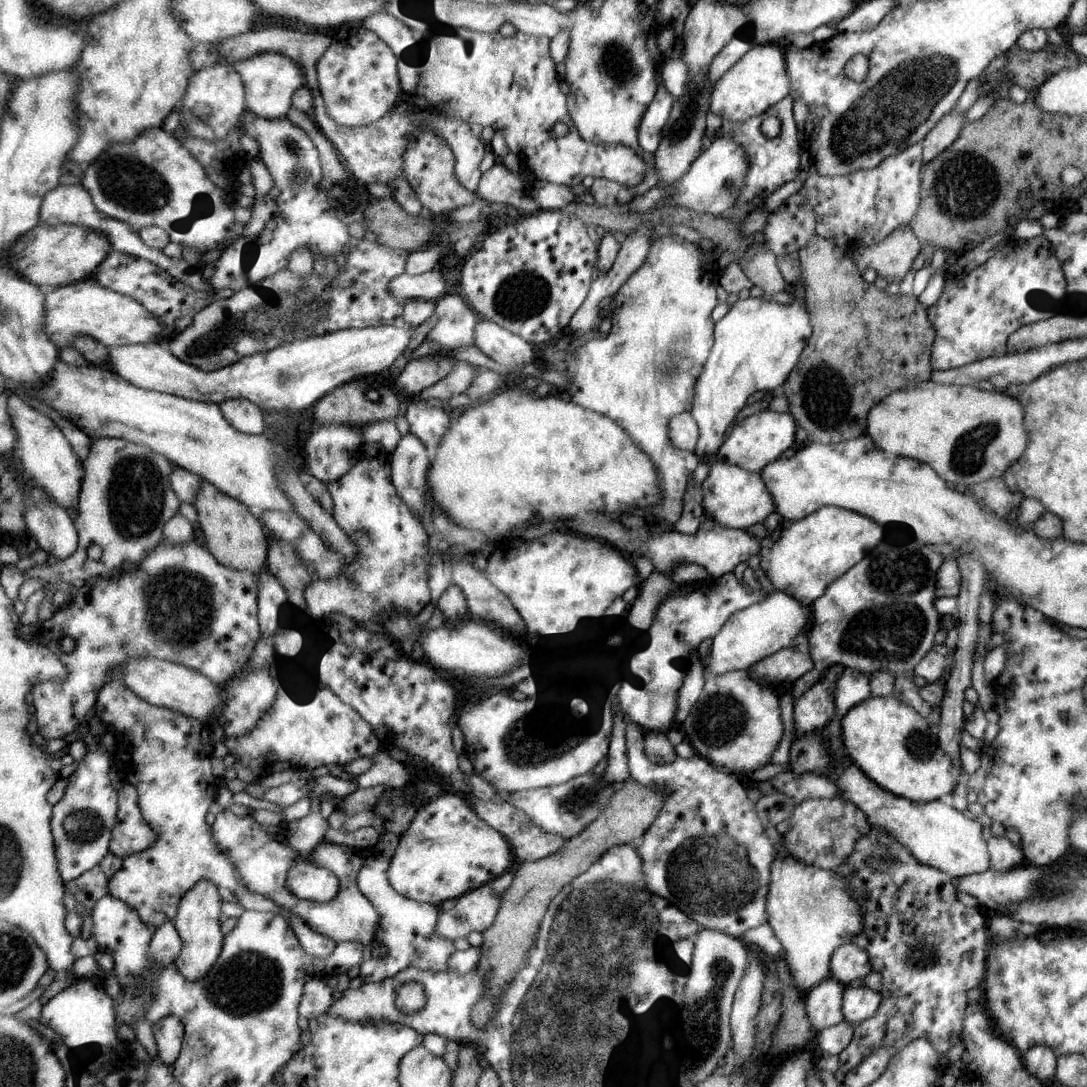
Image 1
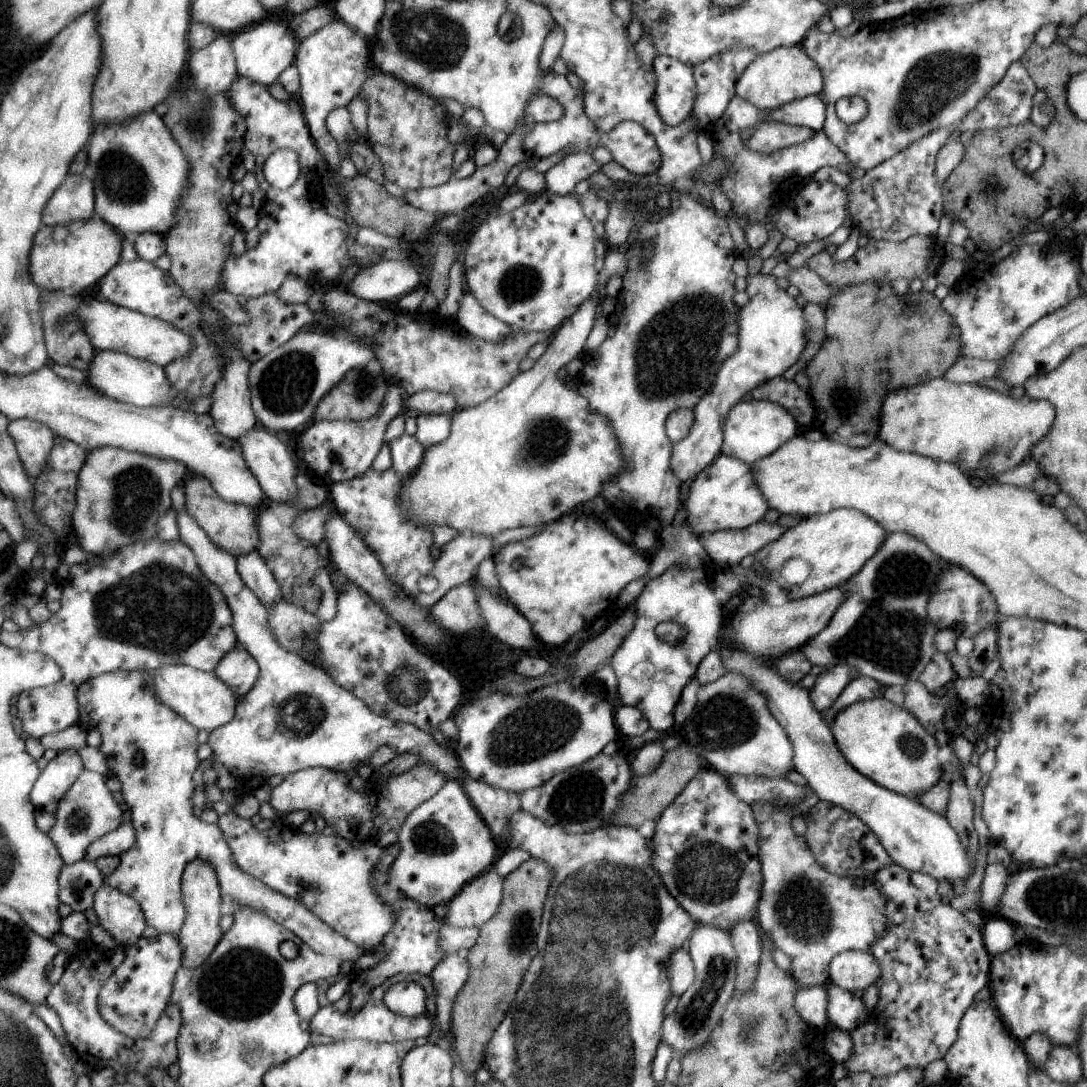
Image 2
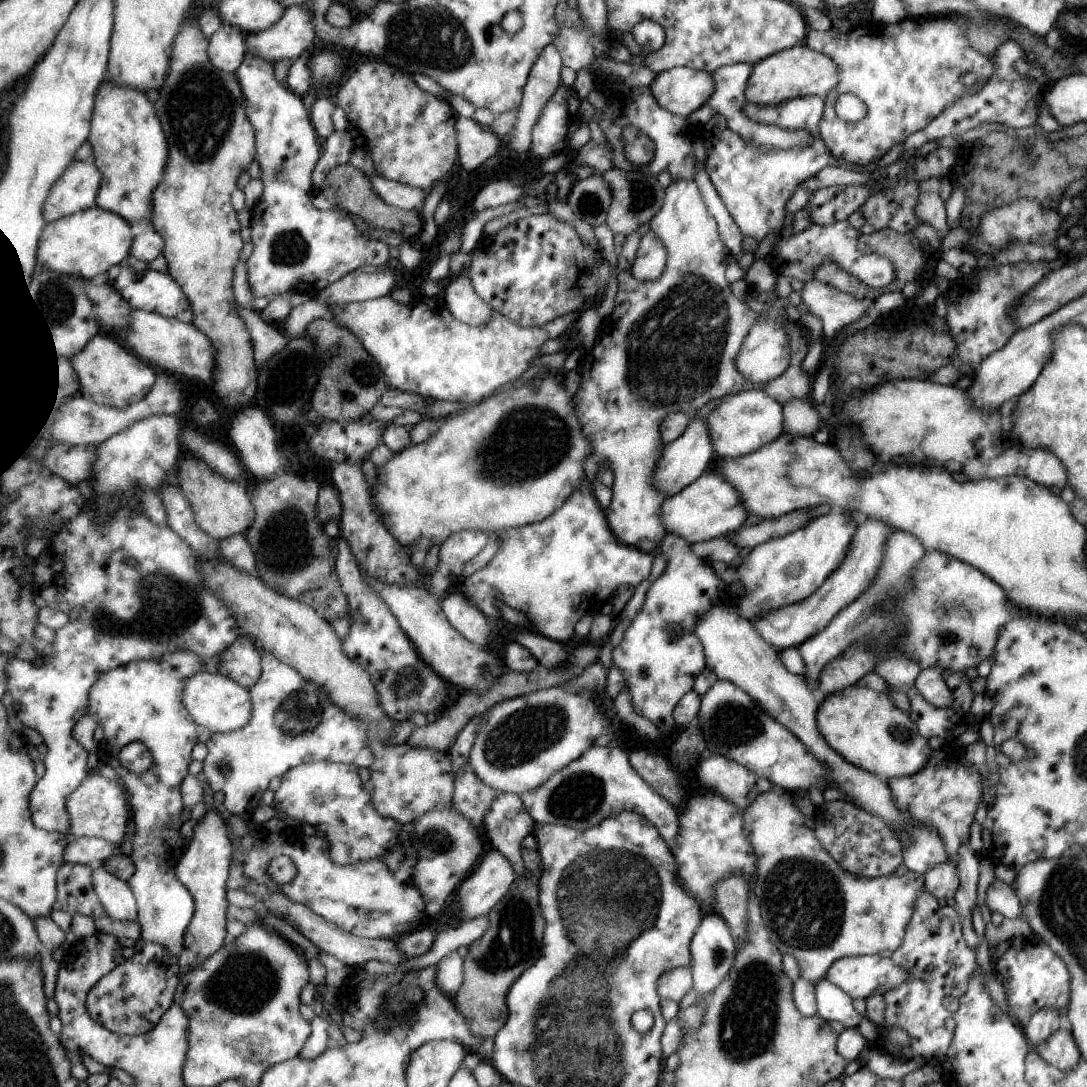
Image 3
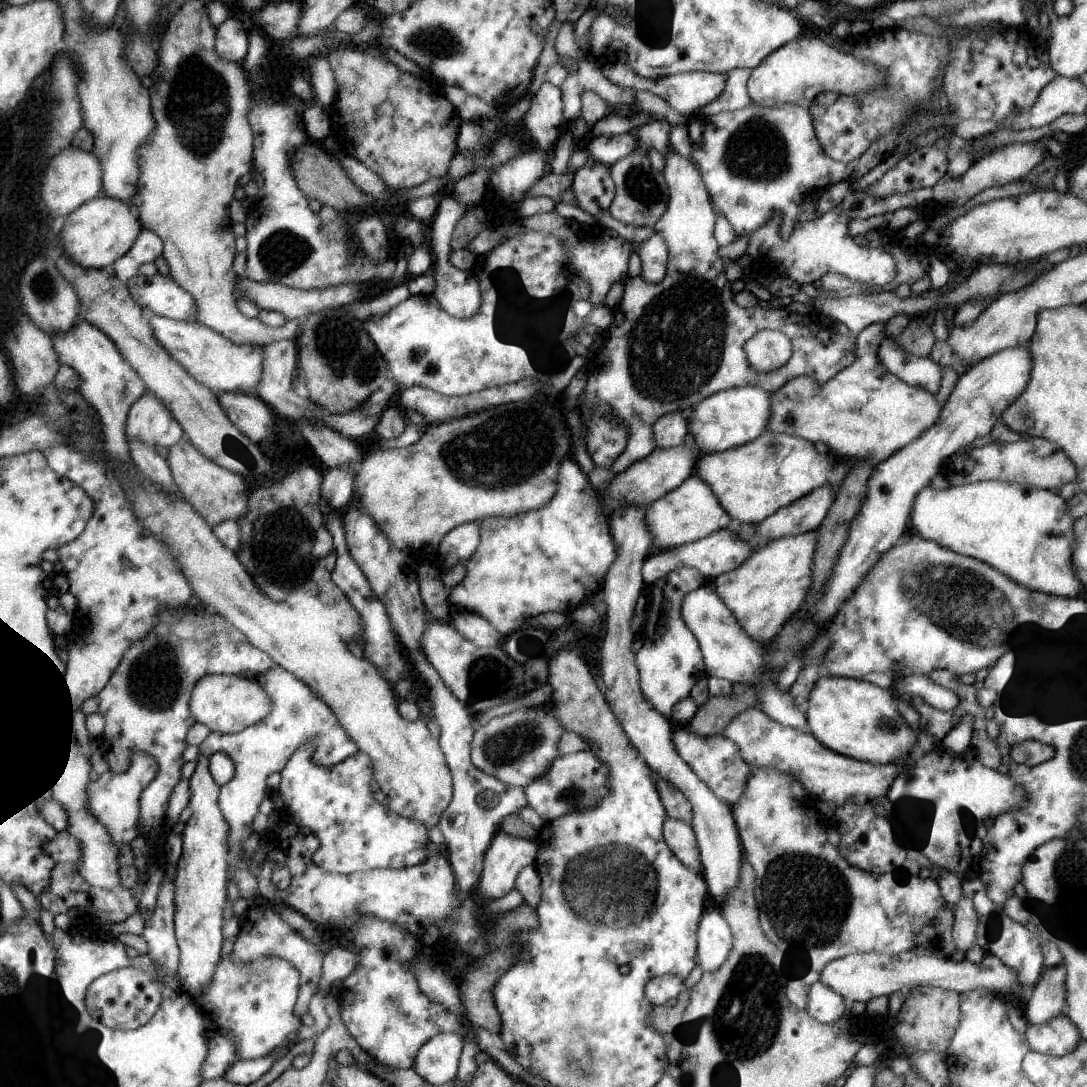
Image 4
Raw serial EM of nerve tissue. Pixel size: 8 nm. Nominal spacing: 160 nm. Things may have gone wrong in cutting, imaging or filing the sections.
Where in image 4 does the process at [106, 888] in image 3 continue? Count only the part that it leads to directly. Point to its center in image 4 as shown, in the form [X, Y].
[25, 507]

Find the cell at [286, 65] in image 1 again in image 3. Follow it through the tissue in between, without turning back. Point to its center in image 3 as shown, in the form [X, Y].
[287, 41]

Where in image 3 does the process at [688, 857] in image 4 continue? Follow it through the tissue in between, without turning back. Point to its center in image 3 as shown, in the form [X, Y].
[602, 782]

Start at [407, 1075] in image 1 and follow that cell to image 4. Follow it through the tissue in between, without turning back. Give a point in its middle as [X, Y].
[439, 1062]

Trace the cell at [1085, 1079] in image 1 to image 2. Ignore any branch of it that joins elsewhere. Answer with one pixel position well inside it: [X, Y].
[1063, 1063]

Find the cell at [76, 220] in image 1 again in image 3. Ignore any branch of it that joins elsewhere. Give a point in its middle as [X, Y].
[78, 191]

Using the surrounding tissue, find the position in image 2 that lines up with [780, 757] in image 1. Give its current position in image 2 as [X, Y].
[779, 761]

